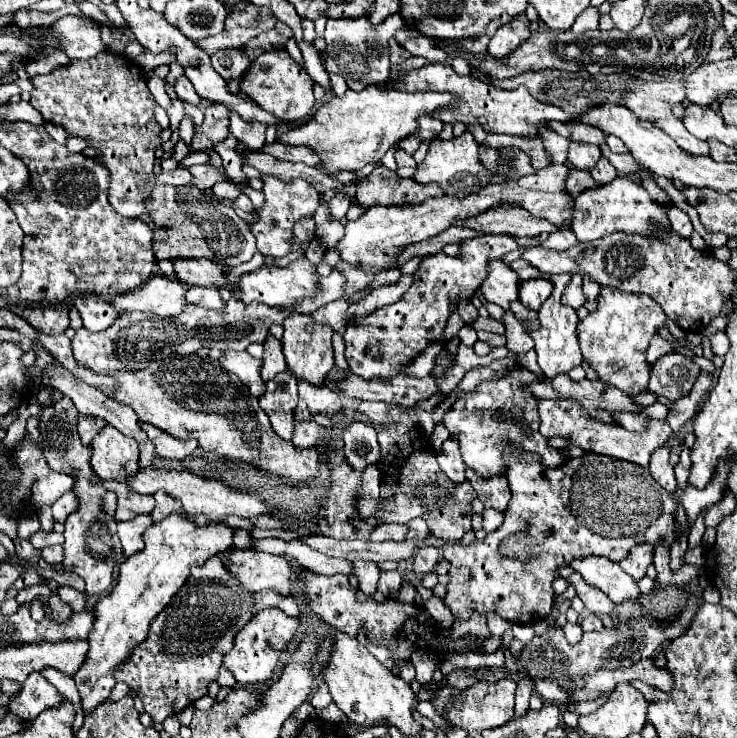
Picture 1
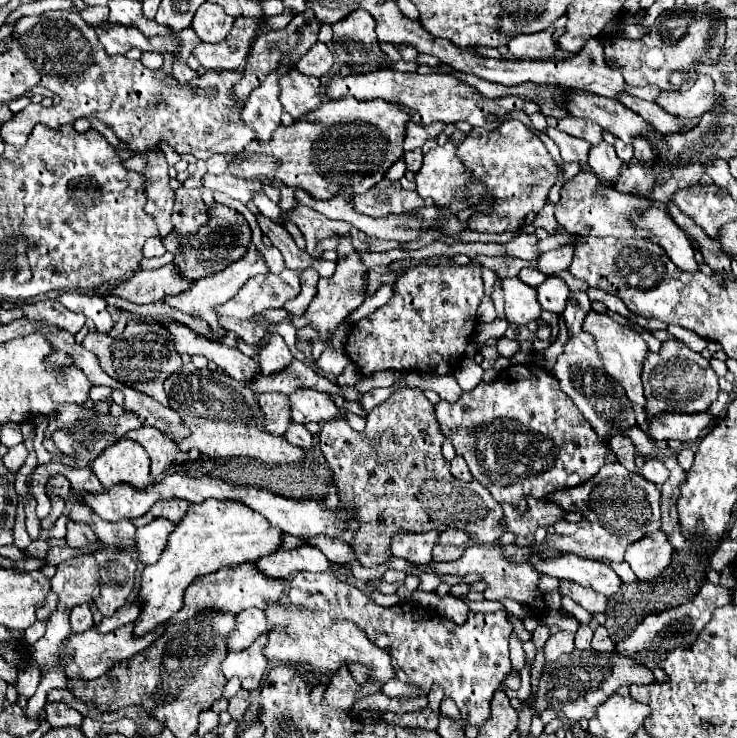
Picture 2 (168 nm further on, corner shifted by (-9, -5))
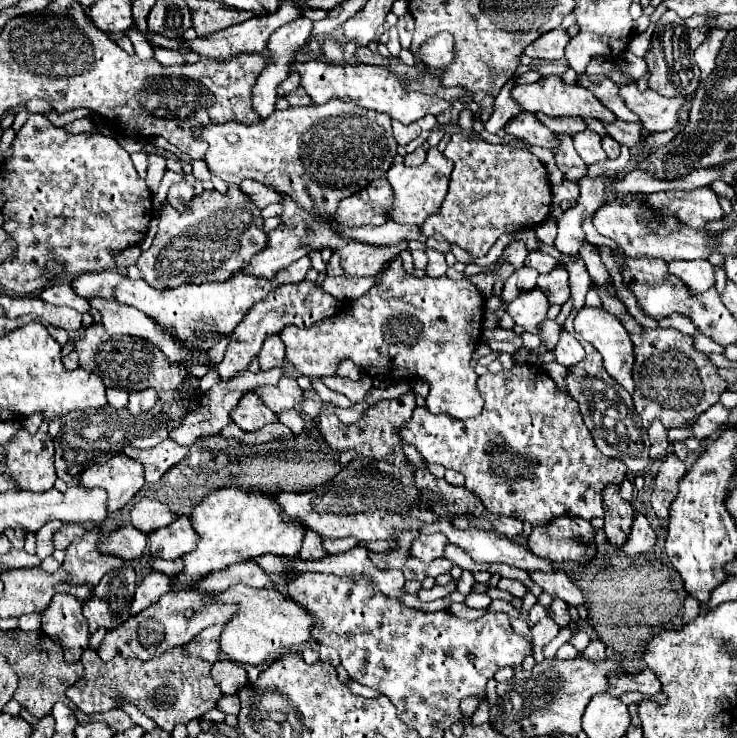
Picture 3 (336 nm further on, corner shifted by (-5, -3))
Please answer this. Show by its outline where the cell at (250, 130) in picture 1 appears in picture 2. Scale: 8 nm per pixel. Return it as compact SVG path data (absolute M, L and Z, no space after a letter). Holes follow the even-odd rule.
M284 56L282 64L268 74L268 78L250 92L244 108L242 108L242 120L256 132L258 140L270 140L272 132L276 130L276 126L280 124L280 116L282 116L282 104L278 100L280 94L280 86L278 80L282 76L286 76L292 70L292 62Z

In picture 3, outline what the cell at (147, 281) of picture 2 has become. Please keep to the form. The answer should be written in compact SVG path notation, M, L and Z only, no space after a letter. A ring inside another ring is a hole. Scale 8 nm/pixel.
M106 270L106 272L88 272L86 276L78 276L72 282L72 288L80 294L80 296L88 296L88 298L106 298L106 300L114 300L116 298L116 286L120 284L120 278L126 278L126 274L118 272L118 270Z

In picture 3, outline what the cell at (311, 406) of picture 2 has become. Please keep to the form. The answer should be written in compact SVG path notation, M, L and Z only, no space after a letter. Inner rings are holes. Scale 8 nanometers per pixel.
M284 376L276 386L262 386L256 388L256 392L262 396L262 400L266 400L268 408L276 414L300 408L300 402L304 400L304 390L298 386L294 378L288 376Z

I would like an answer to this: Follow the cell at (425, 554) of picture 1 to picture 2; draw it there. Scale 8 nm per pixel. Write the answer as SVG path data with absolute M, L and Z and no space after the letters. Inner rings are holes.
M436 544L432 558L434 558L434 562L450 562L450 560L458 560L462 554L464 554L464 548L460 548L460 546Z

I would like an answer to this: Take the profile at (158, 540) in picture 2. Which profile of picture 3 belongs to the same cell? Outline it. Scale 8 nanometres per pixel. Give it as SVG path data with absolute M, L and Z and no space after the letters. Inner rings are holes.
M188 516L176 518L164 528L156 528L148 534L148 550L156 558L174 560L196 548L198 534L190 528Z

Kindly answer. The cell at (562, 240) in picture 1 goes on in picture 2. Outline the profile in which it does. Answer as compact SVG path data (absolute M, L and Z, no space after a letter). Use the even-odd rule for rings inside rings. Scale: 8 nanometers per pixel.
M564 246L558 250L550 250L550 252L542 252L538 258L538 270L546 276L552 276L560 270L568 270L572 262L572 248Z

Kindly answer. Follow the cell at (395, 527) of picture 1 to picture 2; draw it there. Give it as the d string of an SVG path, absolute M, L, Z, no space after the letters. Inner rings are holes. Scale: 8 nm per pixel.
M430 530L422 534L396 534L390 550L392 556L404 558L412 564L430 564L432 562L432 548L438 540L440 532Z

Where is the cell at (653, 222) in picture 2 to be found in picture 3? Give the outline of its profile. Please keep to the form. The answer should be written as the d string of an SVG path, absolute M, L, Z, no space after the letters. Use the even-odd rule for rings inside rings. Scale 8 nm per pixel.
M672 260L668 262L670 274L684 280L694 292L704 292L714 284L714 268L706 260Z

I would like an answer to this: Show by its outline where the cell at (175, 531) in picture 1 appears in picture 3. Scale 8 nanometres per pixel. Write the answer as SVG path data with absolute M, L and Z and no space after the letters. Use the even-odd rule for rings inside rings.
M222 488L210 492L192 510L190 522L198 534L194 552L182 556L184 568L172 576L172 590L190 588L196 580L204 580L210 572L222 570L234 562L258 558L262 554L274 556L296 556L302 546L304 528L294 520L284 520L278 512L278 504L264 492L244 492L238 488Z

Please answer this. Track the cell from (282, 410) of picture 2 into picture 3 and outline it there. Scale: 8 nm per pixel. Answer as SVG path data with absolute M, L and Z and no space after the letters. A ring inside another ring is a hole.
M246 392L246 396L238 402L238 408L230 414L230 418L246 432L278 422L278 416L270 412L270 408L262 402L262 398L256 392Z

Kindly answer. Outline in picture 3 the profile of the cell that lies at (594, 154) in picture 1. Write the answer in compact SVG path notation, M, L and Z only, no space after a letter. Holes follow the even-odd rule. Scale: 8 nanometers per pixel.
M522 112L516 118L512 118L510 124L506 126L506 132L524 138L530 144L544 146L544 148L548 148L552 152L556 152L558 146L560 146L558 136L554 132L550 132L532 112Z

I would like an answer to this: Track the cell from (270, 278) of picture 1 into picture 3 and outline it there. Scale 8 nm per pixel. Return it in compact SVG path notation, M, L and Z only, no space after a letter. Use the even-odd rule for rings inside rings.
M304 256L304 258L296 260L294 264L290 264L288 268L284 268L282 272L278 272L278 276L274 276L274 280L242 274L242 276L232 276L226 282L182 284L178 288L166 288L166 290L156 290L150 284L146 284L146 280L142 280L142 278L140 280L126 278L116 288L116 300L122 304L136 306L138 310L142 310L144 314L154 318L160 328L174 328L178 338L186 340L188 344L212 348L220 340L220 336L232 332L242 322L246 312L258 300L264 300L268 296L268 292L276 290L282 284L292 284L292 282L304 280L308 268L310 268L310 260L308 260L308 256Z

